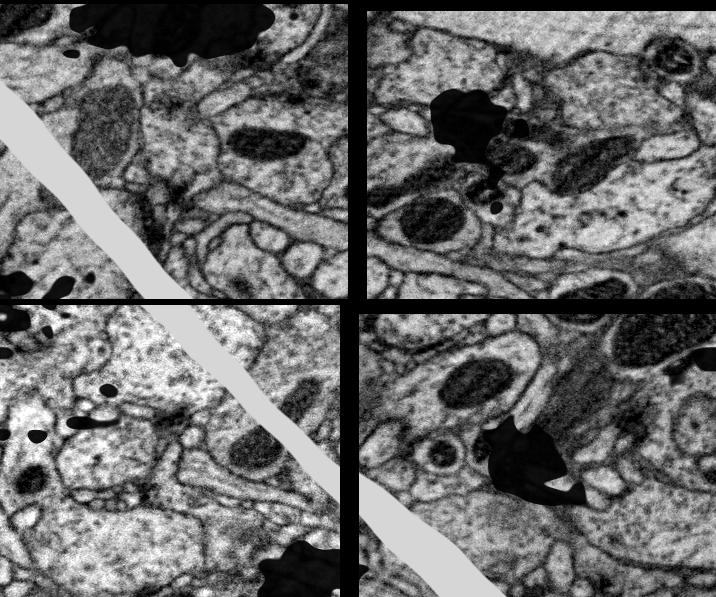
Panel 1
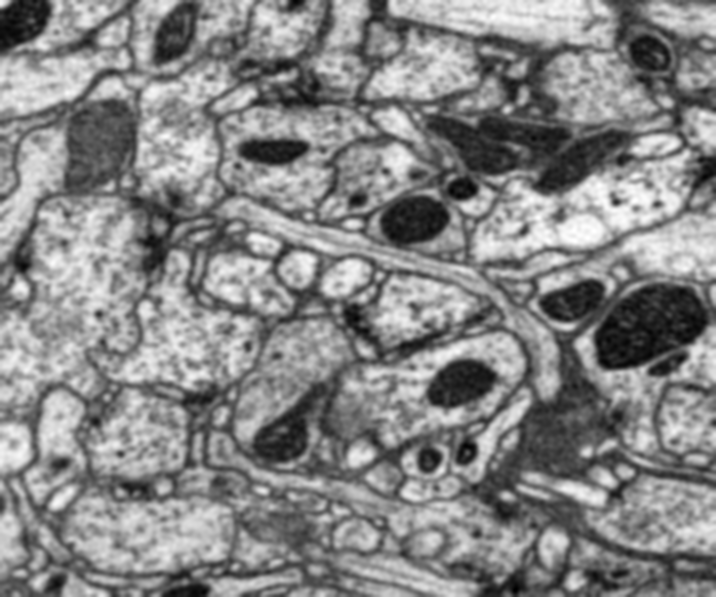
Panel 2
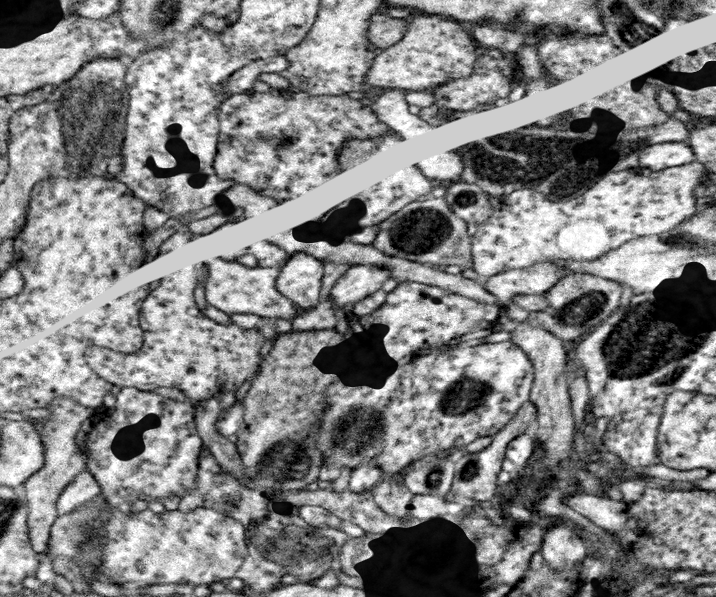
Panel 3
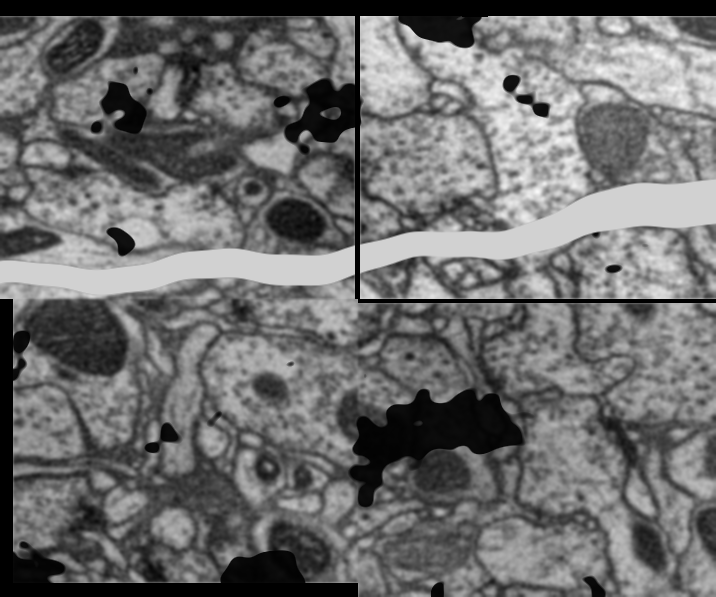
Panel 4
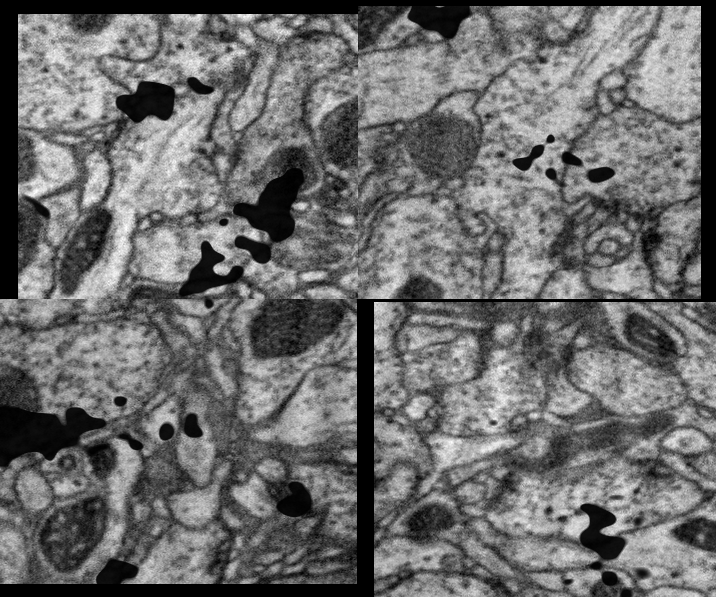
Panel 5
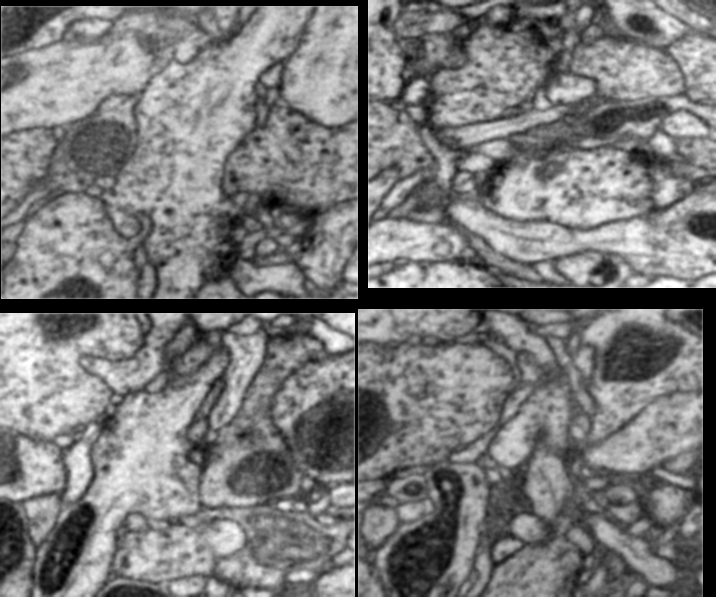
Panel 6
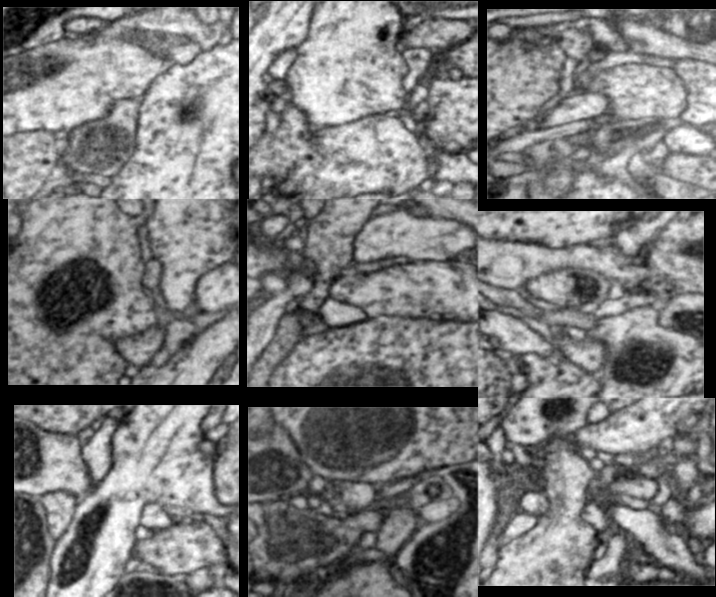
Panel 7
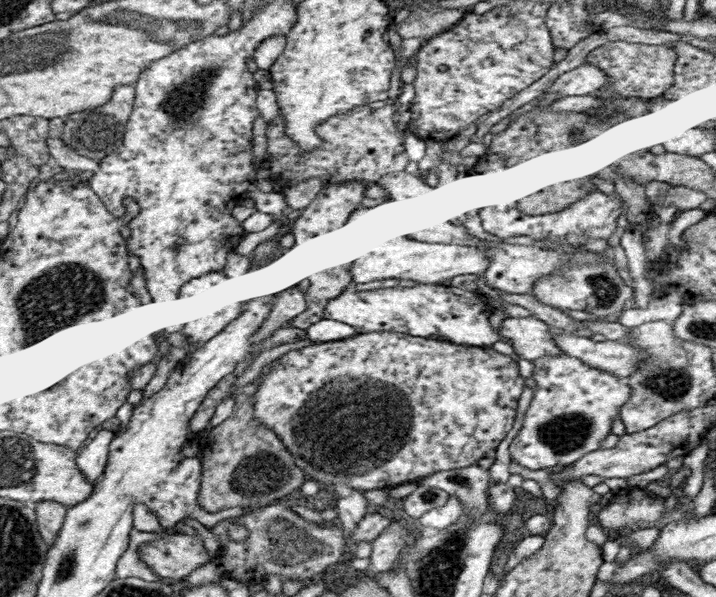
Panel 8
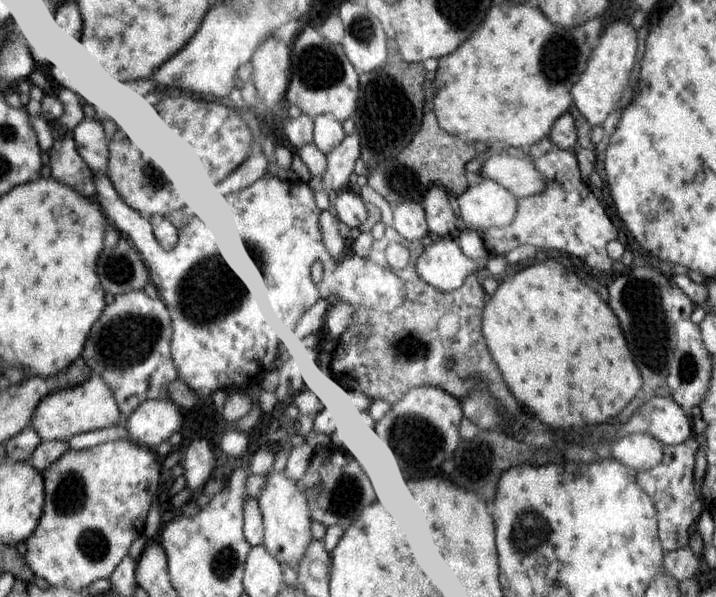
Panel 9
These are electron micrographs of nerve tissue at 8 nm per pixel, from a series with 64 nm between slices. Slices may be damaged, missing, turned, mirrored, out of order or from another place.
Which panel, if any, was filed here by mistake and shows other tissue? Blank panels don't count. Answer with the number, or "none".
9

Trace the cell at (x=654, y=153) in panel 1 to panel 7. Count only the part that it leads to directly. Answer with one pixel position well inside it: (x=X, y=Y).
(x=685, y=139)

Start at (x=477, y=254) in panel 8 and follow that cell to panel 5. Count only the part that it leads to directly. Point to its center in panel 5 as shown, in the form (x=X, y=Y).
(x=393, y=555)

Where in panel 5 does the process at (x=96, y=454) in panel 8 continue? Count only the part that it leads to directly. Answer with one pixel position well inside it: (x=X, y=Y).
(x=98, y=170)

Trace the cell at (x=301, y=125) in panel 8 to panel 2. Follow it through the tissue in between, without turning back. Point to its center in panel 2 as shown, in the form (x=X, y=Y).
(x=335, y=72)

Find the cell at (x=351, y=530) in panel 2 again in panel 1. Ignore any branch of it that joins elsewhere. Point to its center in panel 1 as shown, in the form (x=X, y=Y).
(x=325, y=544)

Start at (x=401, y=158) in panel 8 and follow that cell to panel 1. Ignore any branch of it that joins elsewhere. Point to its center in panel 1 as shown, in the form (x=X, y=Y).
(x=276, y=145)

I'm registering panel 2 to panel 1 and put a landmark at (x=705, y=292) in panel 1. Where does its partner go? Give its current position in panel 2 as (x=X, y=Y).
(x=684, y=293)

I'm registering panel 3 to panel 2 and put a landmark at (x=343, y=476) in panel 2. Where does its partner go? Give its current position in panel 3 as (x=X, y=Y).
(x=350, y=491)

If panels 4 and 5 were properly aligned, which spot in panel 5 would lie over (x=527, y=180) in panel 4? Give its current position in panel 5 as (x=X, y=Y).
(x=530, y=184)

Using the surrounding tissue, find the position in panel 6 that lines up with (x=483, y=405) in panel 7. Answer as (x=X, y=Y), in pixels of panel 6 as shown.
(x=471, y=427)

